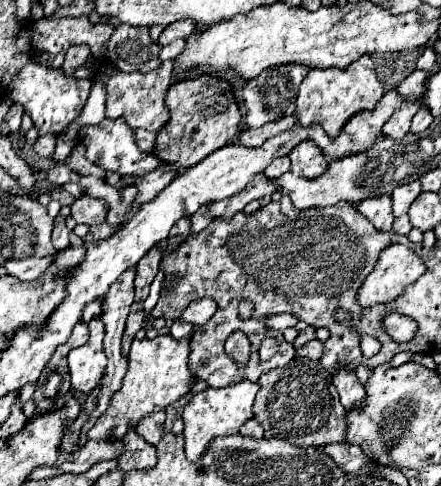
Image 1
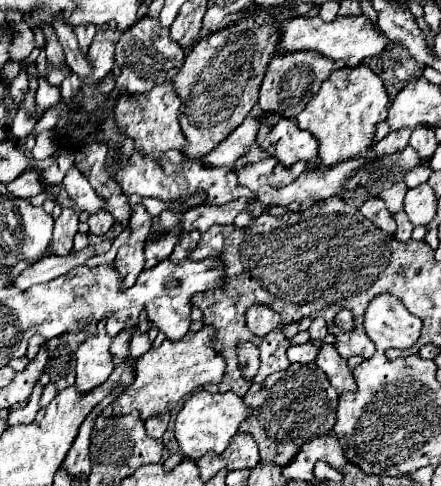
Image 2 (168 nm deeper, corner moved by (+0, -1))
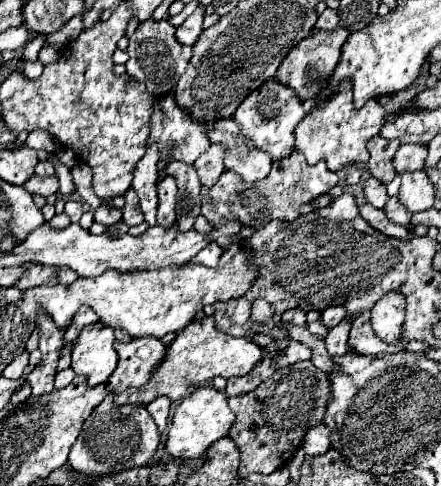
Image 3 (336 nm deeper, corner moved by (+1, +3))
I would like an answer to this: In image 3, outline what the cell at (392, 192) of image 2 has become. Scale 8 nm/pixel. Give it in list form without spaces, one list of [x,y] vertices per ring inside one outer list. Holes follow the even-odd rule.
[[[368,178],[364,182],[364,198],[368,204],[376,206],[376,208],[384,208],[384,204],[388,202],[388,194],[386,194],[386,186],[380,180]]]

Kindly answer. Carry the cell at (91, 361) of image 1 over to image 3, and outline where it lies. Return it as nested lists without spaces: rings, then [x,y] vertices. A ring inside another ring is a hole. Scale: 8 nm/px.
[[[102,322],[86,326],[72,352],[72,370],[76,374],[86,374],[88,386],[98,386],[110,378],[116,370],[116,362],[114,330]]]

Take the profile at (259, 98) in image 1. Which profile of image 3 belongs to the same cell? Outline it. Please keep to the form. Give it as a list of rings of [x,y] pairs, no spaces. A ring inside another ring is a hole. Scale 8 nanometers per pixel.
[[[336,26],[336,28],[330,30],[330,32],[314,32],[312,36],[304,38],[304,40],[284,58],[284,62],[282,62],[280,68],[278,68],[276,80],[282,82],[282,84],[286,84],[286,86],[290,86],[290,88],[294,88],[302,102],[316,98],[316,96],[324,90],[324,86],[326,86],[326,84],[318,84],[318,82],[328,80],[328,78],[332,76],[332,72],[334,72],[334,68],[336,68],[336,64],[338,64],[338,60],[340,60],[342,46],[344,46],[346,38],[348,38],[348,30],[344,30],[344,28],[340,28],[340,26]]]

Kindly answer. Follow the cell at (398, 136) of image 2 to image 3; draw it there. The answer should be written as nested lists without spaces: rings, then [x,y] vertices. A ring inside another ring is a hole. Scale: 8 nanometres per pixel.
[[[376,136],[366,144],[366,150],[370,154],[368,170],[382,184],[390,184],[396,176],[396,170],[392,166],[392,158],[394,158],[398,148],[400,148],[398,140],[386,140],[382,136]]]

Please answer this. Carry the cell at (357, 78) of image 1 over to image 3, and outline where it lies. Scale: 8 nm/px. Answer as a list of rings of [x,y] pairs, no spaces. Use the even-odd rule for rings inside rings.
[[[342,82],[336,96],[332,96],[326,102],[320,102],[314,112],[306,114],[302,122],[296,126],[296,146],[294,150],[302,152],[306,156],[306,162],[314,166],[320,160],[326,160],[328,168],[332,172],[338,172],[346,166],[354,164],[366,164],[368,162],[368,150],[366,142],[380,134],[380,128],[386,122],[386,112],[376,100],[368,100],[360,110],[352,106],[352,86]]]

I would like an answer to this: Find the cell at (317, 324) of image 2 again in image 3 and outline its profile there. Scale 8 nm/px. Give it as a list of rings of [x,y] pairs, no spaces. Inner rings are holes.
[[[330,306],[328,310],[322,312],[322,320],[328,328],[334,328],[336,324],[342,322],[342,318],[346,316],[346,308],[344,306]]]

